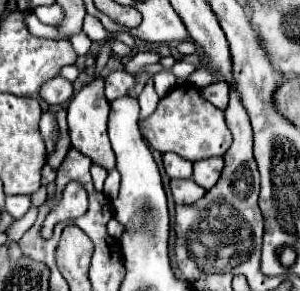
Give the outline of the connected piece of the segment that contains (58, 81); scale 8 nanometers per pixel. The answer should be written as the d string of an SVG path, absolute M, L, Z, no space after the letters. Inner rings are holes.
M55 77L55 79L49 79L45 85L43 85L43 93L41 97L49 103L49 105L61 105L61 103L67 103L73 95L73 85L63 79L63 77Z

